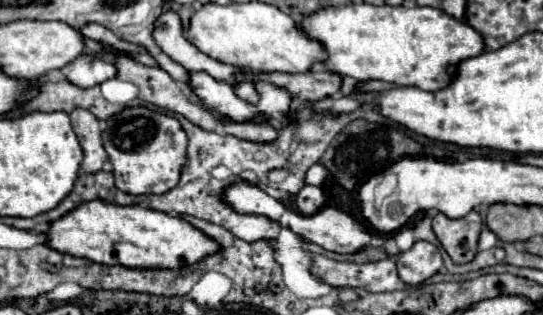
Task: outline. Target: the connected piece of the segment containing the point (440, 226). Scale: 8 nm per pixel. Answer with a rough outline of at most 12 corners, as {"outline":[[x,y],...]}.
{"outline":[[436,214],[432,230],[454,264],[474,260],[482,218]]}

